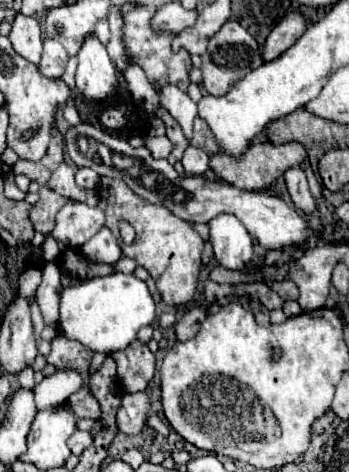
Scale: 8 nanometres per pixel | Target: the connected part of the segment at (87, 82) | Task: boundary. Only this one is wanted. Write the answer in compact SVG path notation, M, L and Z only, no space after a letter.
M95 33L87 35L79 53L77 67L77 89L89 101L105 101L117 93L119 77L117 69L109 59L107 47L99 41Z

